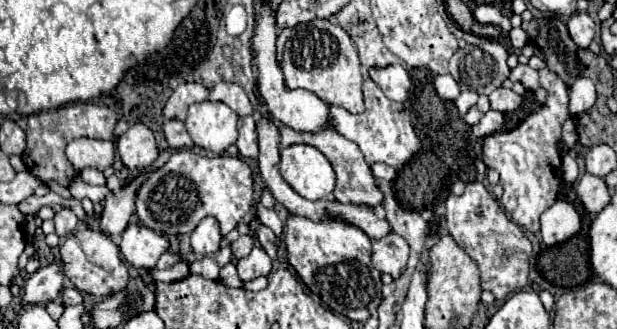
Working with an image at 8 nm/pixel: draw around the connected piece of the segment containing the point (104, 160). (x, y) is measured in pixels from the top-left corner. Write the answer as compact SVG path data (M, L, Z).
M74 139L66 147L66 157L72 163L76 175L88 167L104 171L114 161L114 143L98 139Z

